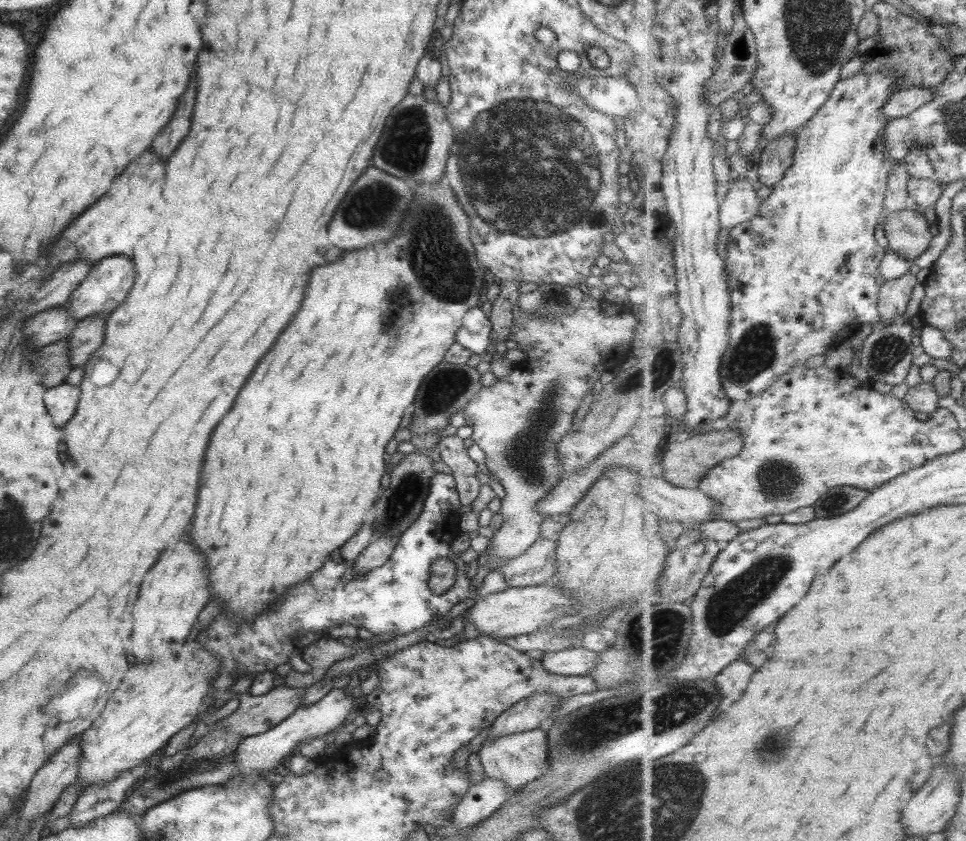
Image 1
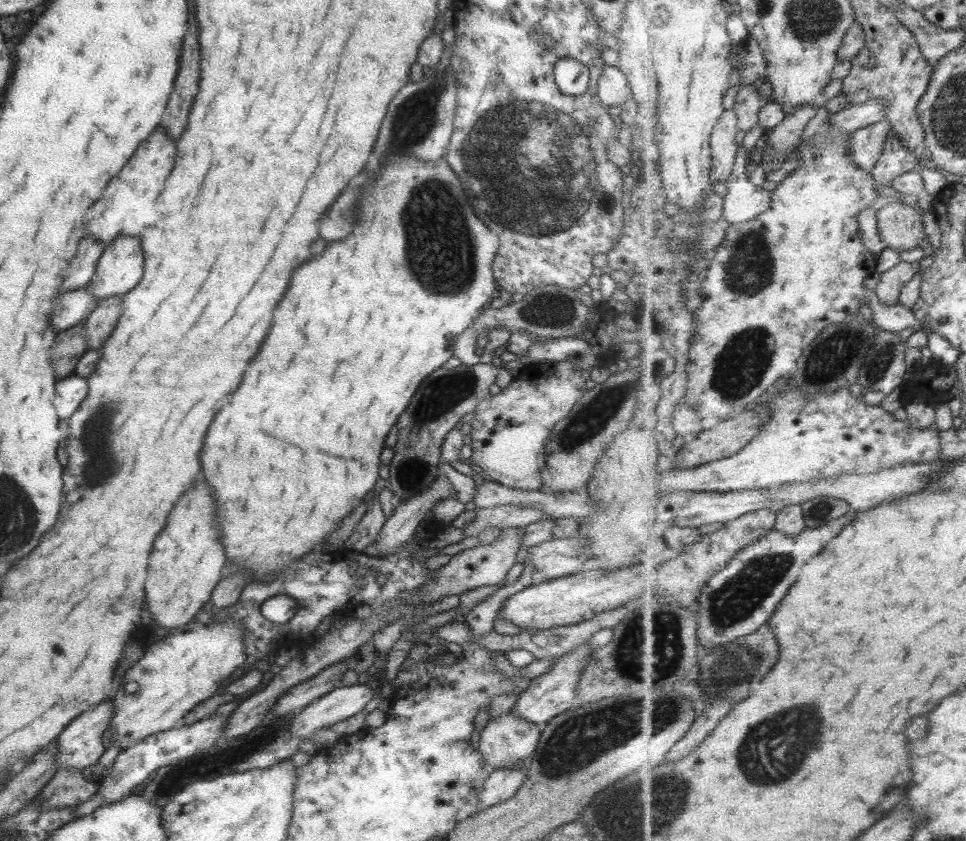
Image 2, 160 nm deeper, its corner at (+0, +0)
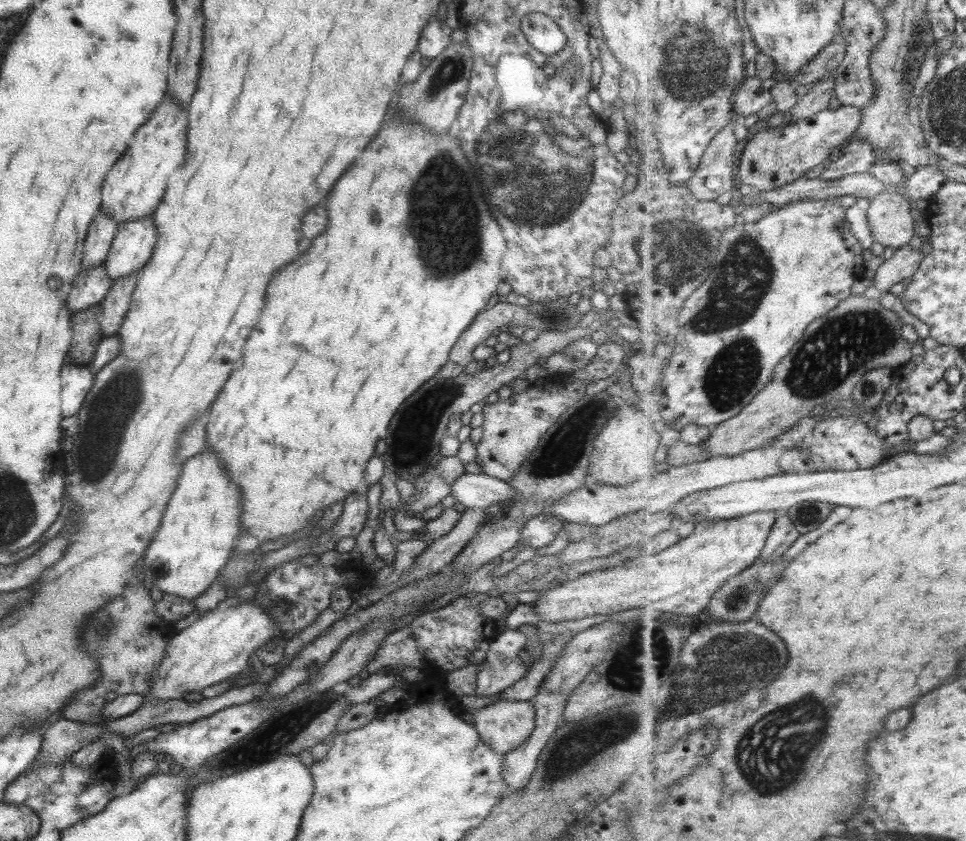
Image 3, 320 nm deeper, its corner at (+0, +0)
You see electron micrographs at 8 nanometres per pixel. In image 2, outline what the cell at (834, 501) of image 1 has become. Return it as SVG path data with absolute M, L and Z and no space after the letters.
M818 496L801 505L808 528L822 526L853 511L846 500L834 496Z

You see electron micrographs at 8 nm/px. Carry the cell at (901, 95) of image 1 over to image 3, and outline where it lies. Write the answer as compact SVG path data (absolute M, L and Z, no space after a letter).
M841 105L838 109L825 109L812 117L791 122L784 127L767 128L764 131L755 133L747 140L741 155L738 176L742 184L749 184L754 190L773 190L781 188L786 184L795 182L797 178L805 176L815 166L826 165L830 159L833 148L841 147L849 142L855 135L856 130L862 123L861 108L856 106Z

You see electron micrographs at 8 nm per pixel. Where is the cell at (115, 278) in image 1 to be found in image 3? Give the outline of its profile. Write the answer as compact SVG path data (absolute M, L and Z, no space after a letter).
M152 215L117 225L117 232L104 260L106 274L111 282L131 271L139 271L148 258L151 258L158 236Z

